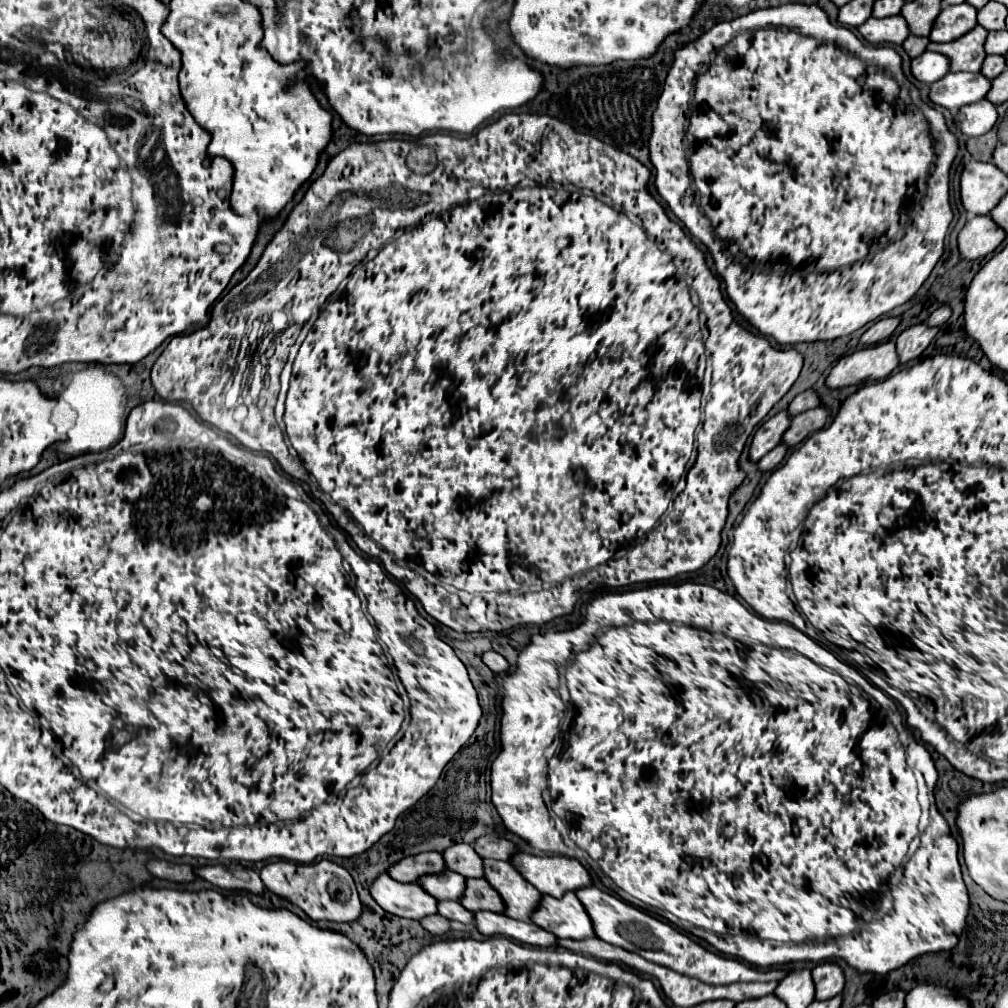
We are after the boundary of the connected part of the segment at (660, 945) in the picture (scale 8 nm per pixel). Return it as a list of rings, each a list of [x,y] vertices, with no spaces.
[[[594,886],[578,888],[576,898],[580,902],[584,902],[584,908],[588,908],[588,916],[592,916],[592,928],[596,928],[596,938],[600,938],[612,946],[620,946],[628,952],[636,952],[650,962],[656,962],[656,964],[670,968],[674,972],[680,972],[684,976],[692,976],[704,984],[716,986],[716,984],[734,984],[734,982],[770,982],[770,980],[782,980],[786,976],[784,970],[760,970],[760,968],[752,968],[740,960],[714,954],[714,952],[702,948],[698,942],[694,942],[688,934],[622,902],[620,898],[612,896],[606,890],[598,890]]]

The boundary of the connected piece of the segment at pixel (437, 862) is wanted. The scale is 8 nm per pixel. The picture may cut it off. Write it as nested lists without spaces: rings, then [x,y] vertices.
[[[420,852],[392,864],[392,868],[388,868],[388,876],[398,882],[416,882],[424,874],[438,874],[442,870],[446,870],[446,866],[440,852]]]

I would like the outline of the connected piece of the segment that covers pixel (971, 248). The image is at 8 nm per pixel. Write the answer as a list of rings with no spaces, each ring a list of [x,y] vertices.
[[[974,216],[970,218],[958,234],[958,250],[960,258],[976,260],[990,252],[994,252],[1002,240],[1006,238],[1004,230],[988,220],[988,216]]]

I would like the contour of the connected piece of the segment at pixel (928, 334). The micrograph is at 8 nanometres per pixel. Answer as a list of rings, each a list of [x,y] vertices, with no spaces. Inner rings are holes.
[[[916,324],[916,326],[910,326],[904,332],[900,332],[894,340],[900,364],[906,364],[906,362],[918,358],[924,352],[924,348],[930,344],[930,340],[936,336],[936,332],[938,332],[938,328],[930,328],[926,324]]]

